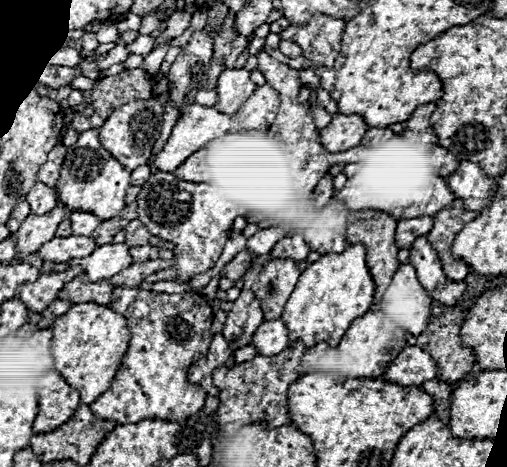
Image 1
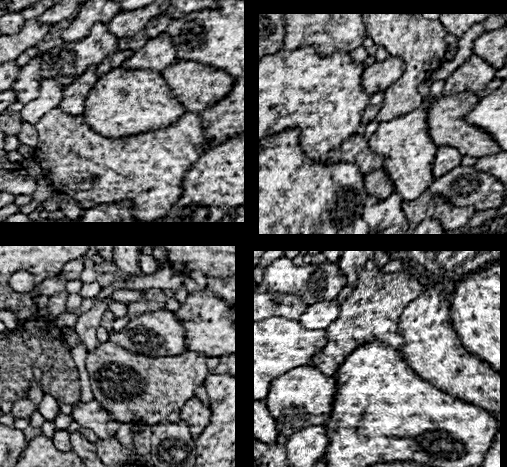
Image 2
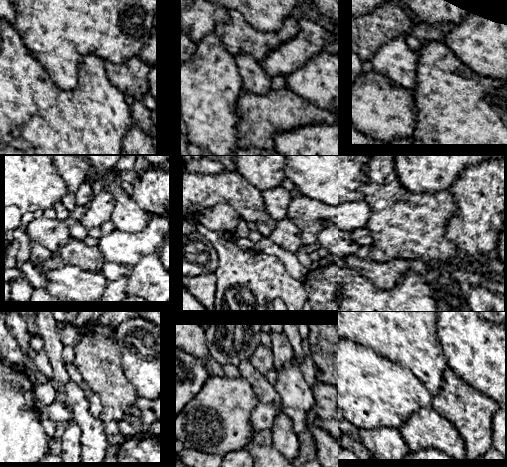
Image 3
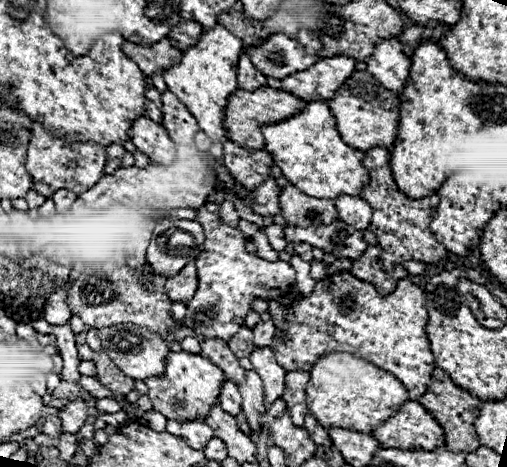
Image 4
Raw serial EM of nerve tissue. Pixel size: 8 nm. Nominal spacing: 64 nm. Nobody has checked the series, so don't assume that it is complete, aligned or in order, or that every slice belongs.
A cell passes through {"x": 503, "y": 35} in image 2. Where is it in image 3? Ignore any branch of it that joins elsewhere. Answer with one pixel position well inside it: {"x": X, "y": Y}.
{"x": 276, "y": 200}

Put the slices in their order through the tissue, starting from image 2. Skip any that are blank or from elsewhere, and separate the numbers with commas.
2, 4, 1, 3

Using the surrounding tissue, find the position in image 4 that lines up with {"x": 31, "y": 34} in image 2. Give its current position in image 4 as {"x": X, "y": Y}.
{"x": 236, "y": 444}

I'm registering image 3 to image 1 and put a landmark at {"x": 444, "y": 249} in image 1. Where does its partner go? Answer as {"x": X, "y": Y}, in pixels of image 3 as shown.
{"x": 266, "y": 38}

